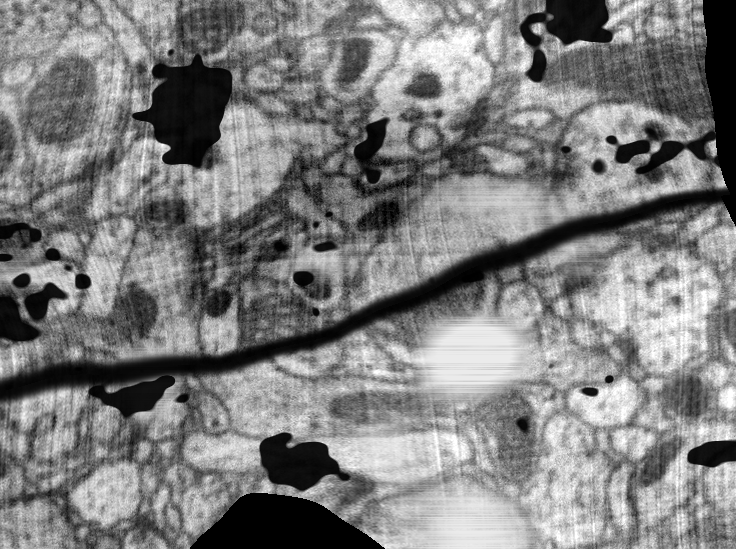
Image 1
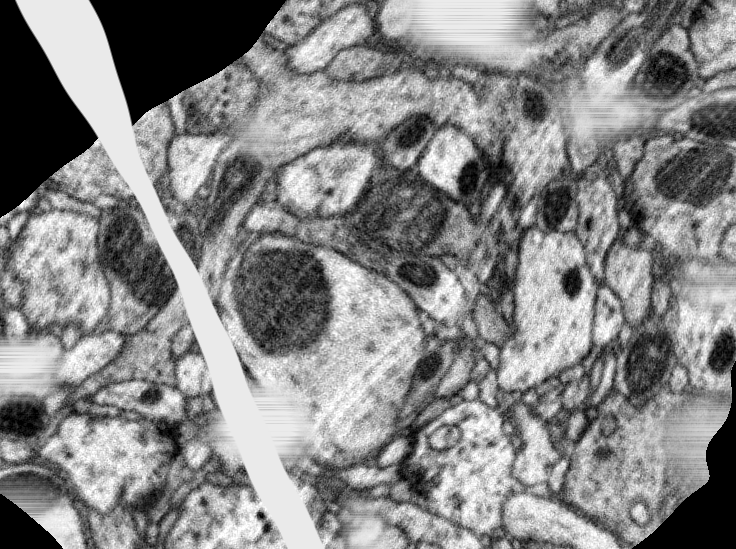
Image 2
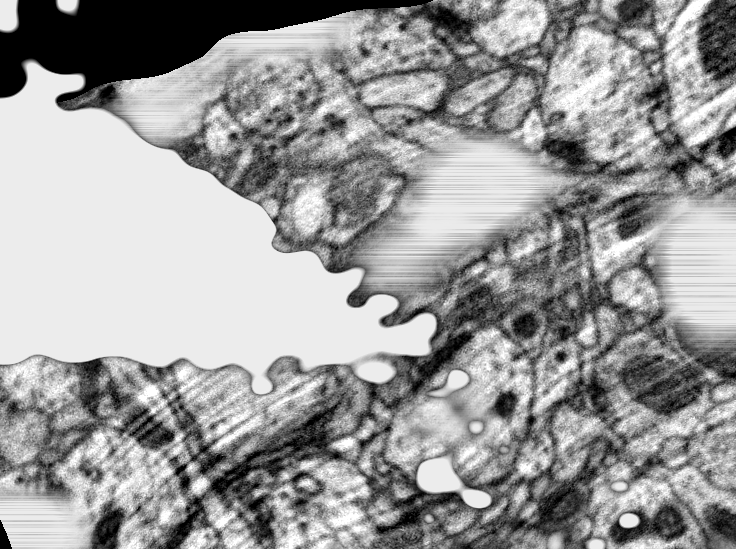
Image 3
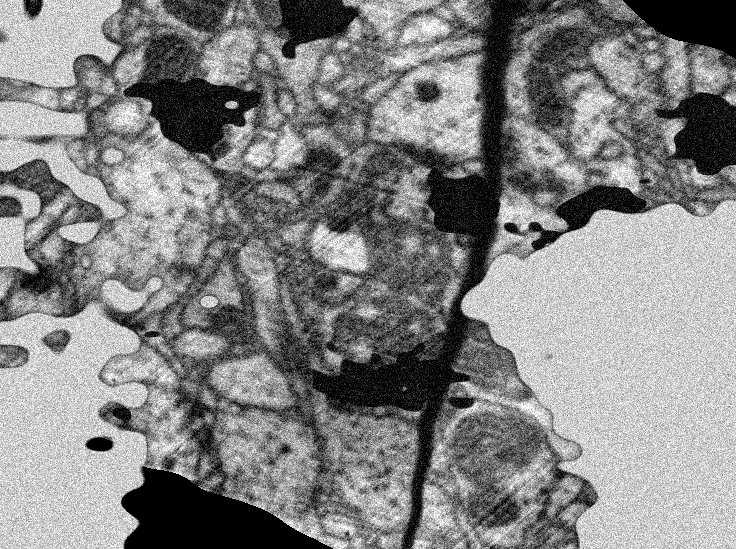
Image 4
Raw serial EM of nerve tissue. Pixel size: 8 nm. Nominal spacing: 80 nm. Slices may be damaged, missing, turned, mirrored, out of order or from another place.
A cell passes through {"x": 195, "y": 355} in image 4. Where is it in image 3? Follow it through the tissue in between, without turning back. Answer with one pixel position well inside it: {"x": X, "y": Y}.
{"x": 461, "y": 101}

